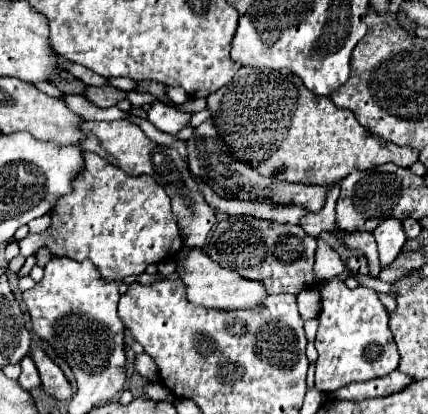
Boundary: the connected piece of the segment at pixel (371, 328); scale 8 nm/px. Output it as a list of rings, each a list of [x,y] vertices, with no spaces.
[[[330,280],[322,290],[320,326],[316,334],[316,388],[334,392],[352,382],[366,382],[388,376],[398,368],[398,350],[388,330],[388,310],[372,288],[358,286],[350,290],[342,280]]]

